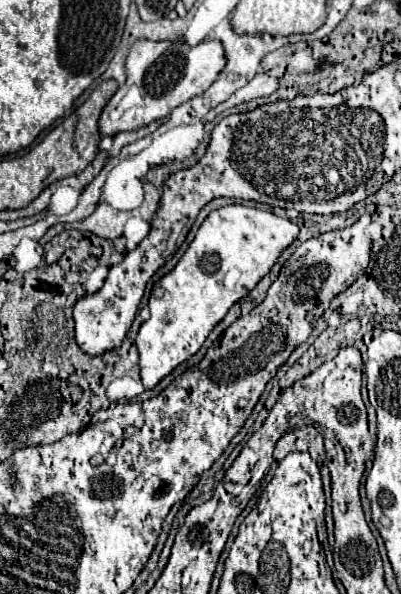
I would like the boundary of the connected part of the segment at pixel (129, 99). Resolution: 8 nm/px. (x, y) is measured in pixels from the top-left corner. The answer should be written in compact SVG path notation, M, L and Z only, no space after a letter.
M136 41L126 59L126 85L114 93L100 115L100 135L114 137L122 131L134 131L166 117L174 107L202 95L224 69L224 63L224 49L218 41L198 43L194 47L186 47L178 41Z

